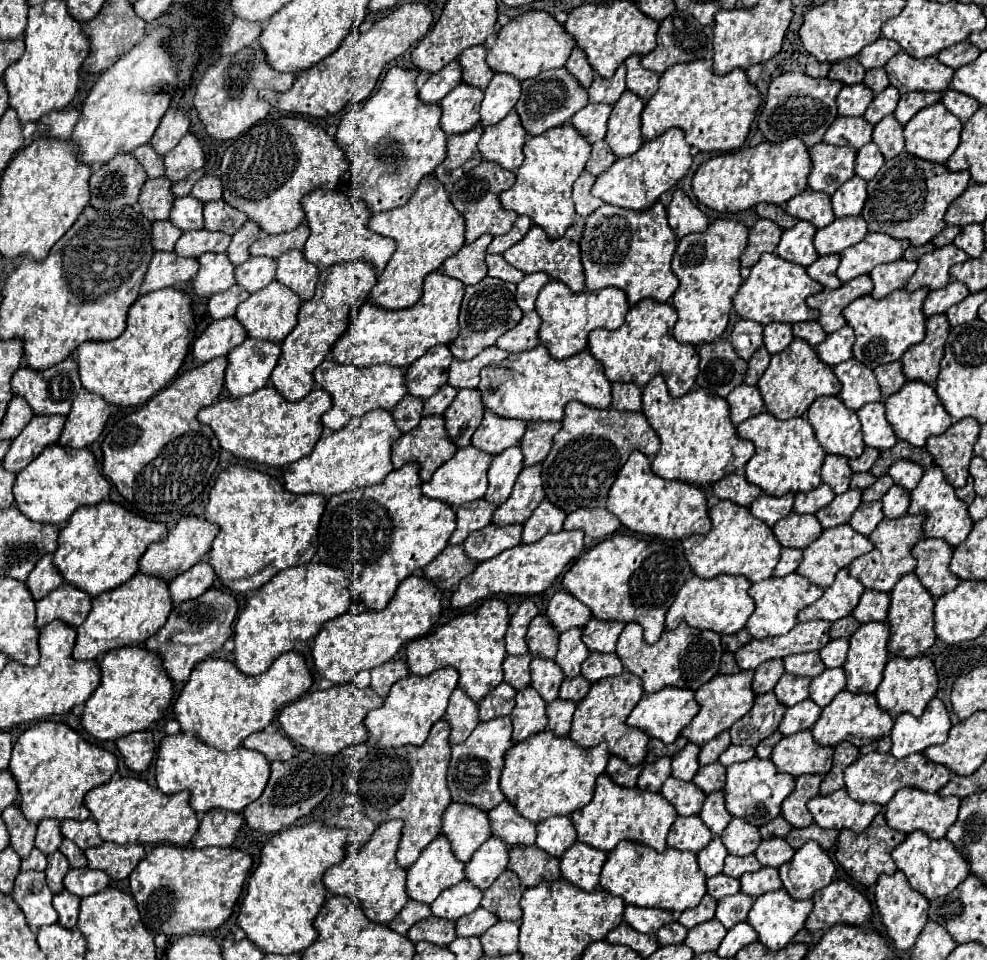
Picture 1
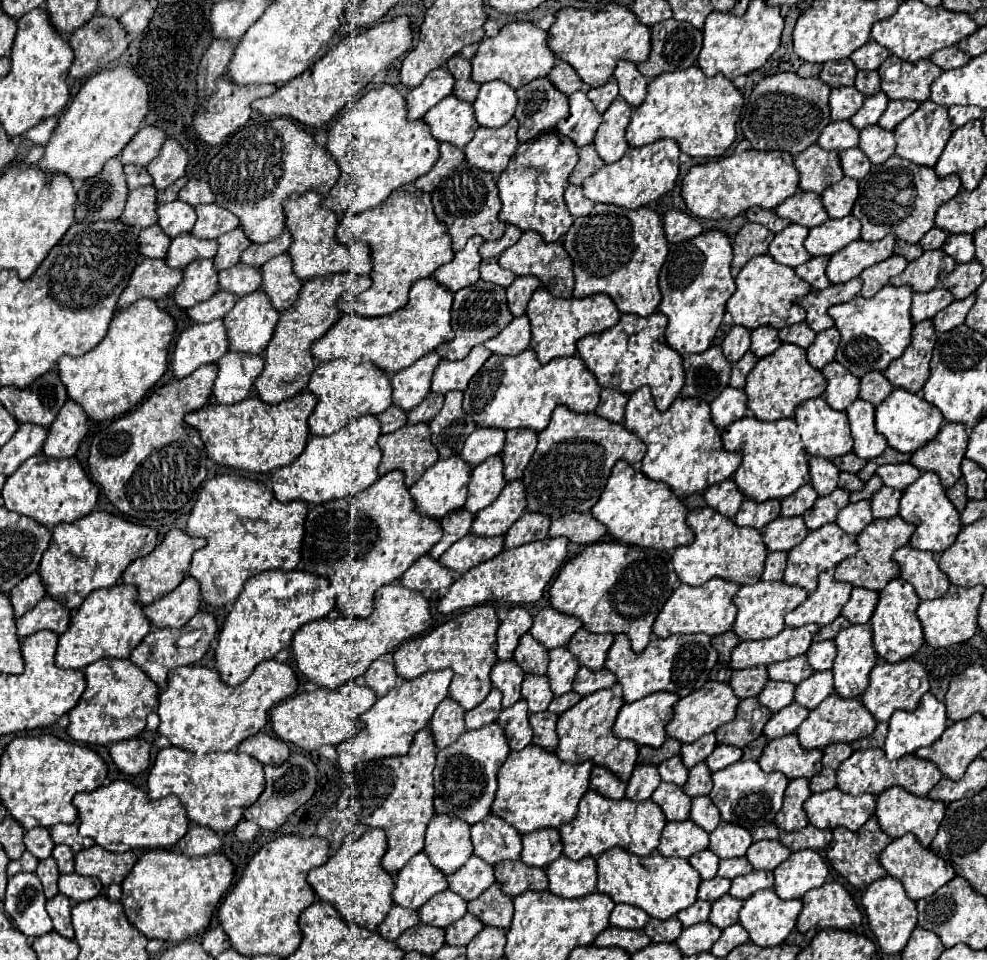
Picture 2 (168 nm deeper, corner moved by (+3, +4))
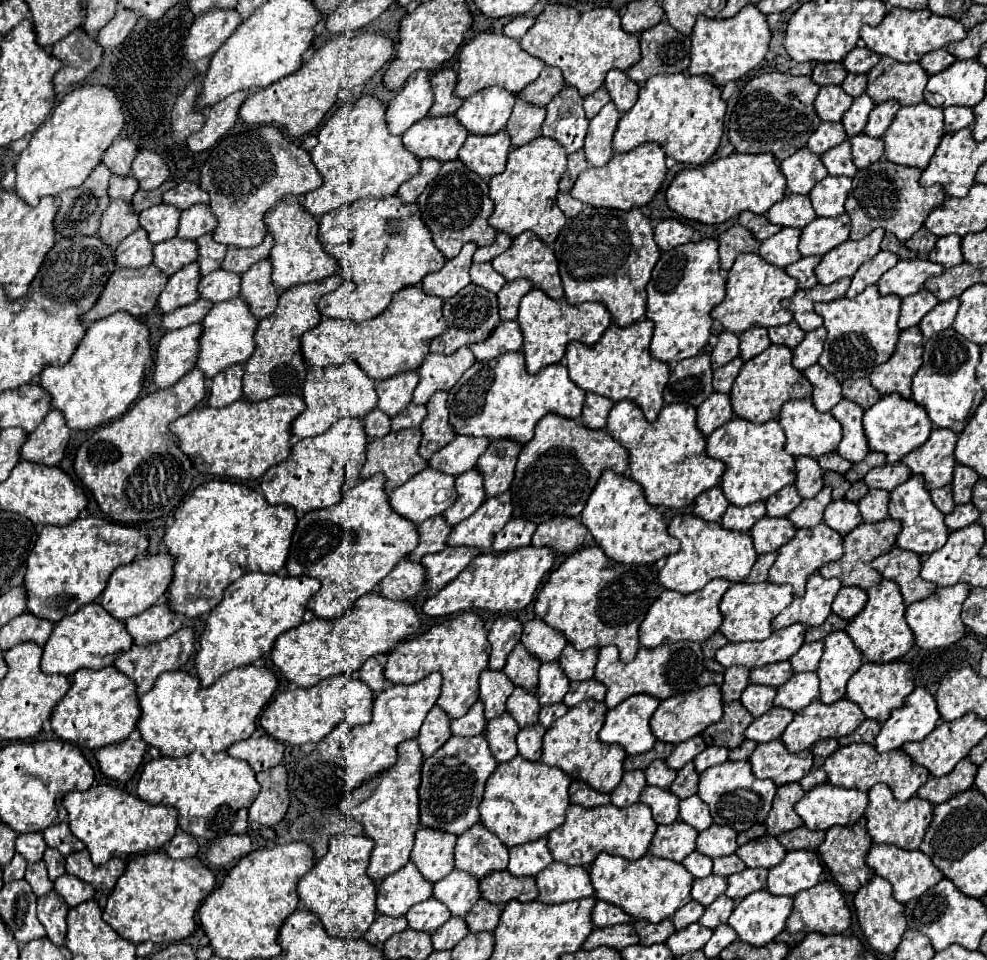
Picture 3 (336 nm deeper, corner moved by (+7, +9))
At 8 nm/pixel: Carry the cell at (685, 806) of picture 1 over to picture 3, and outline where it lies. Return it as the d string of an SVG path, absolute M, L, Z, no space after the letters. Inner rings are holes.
M647 786L641 794L641 802L653 810L657 824L673 824L679 818L679 798L665 788Z

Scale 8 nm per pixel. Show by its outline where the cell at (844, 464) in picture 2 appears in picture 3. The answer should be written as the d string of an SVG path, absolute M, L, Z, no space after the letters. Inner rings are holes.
M829 452L829 454L825 454L825 456L817 458L817 460L819 460L819 466L823 470L833 470L833 472L841 472L841 474L845 474L853 466L853 462L841 458L837 452Z

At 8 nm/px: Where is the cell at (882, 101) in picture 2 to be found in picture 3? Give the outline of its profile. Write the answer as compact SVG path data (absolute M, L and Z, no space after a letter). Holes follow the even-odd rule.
M867 94L853 100L853 106L845 112L845 116L841 120L841 124L845 126L845 132L847 132L849 138L863 132L863 128L867 124L867 118L869 118L869 112L873 108L875 108L875 102Z

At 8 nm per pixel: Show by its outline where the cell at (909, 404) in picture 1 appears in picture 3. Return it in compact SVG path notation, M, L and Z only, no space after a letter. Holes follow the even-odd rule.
M889 394L889 396L883 396L873 408L865 410L863 428L869 440L869 448L875 452L885 452L887 462L897 462L905 454L925 444L925 440L933 430L933 422L929 420L927 410L921 408L915 400L905 400L899 394Z

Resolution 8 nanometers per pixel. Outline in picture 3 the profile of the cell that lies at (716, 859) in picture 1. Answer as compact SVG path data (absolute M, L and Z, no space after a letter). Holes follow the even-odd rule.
M697 850L691 852L681 864L693 874L693 878L705 878L711 874L711 858Z

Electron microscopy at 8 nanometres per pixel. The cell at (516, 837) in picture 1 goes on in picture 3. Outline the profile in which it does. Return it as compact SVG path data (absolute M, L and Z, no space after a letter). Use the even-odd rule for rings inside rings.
M477 822L465 834L459 836L455 846L455 868L483 878L493 870L507 868L509 848L493 836L483 822Z

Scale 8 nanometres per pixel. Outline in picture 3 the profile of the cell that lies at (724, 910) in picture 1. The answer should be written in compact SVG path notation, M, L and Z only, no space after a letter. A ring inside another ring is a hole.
M721 894L717 898L717 902L713 902L711 906L705 908L705 914L699 918L699 924L707 926L707 928L715 928L717 924L727 922L727 918L731 916L733 908L735 908L735 900L725 896L725 894Z

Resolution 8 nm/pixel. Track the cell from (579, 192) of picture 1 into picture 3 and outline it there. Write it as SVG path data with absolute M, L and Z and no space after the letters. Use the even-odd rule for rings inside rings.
M559 192L557 194L557 206L563 210L563 214L567 218L573 218L573 216L577 216L583 210L583 202L575 200L569 192Z

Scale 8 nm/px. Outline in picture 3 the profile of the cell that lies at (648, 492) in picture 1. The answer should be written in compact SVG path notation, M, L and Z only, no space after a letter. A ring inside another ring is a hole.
M605 470L605 474L601 474L579 520L589 528L595 542L605 550L605 554L615 562L653 564L659 558L665 558L679 550L677 538L669 536L667 532L663 512L647 502L641 484L613 470Z

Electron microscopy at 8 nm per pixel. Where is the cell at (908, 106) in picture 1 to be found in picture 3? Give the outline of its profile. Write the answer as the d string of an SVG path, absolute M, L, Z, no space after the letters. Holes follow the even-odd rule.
M887 100L887 102L877 104L877 106L871 110L869 120L867 120L867 126L865 126L863 132L869 134L869 136L883 136L899 108L901 108L901 104L895 102L895 100Z

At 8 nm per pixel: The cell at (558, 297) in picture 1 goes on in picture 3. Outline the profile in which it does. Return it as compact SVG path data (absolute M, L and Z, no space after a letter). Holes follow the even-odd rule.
M533 288L529 294L523 296L517 320L523 330L523 356L527 370L539 372L549 364L561 362L565 356L565 348L571 340L579 340L583 344L595 344L611 324L611 314L607 306L603 306L601 302L585 302L571 306L565 302L565 298L553 300L543 290Z

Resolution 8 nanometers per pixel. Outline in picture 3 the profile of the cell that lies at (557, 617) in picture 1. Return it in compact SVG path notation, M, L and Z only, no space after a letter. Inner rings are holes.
M533 618L531 622L525 624L521 642L541 662L549 662L559 658L563 646L567 644L567 638L563 632L557 632L555 628L547 626L541 618Z

